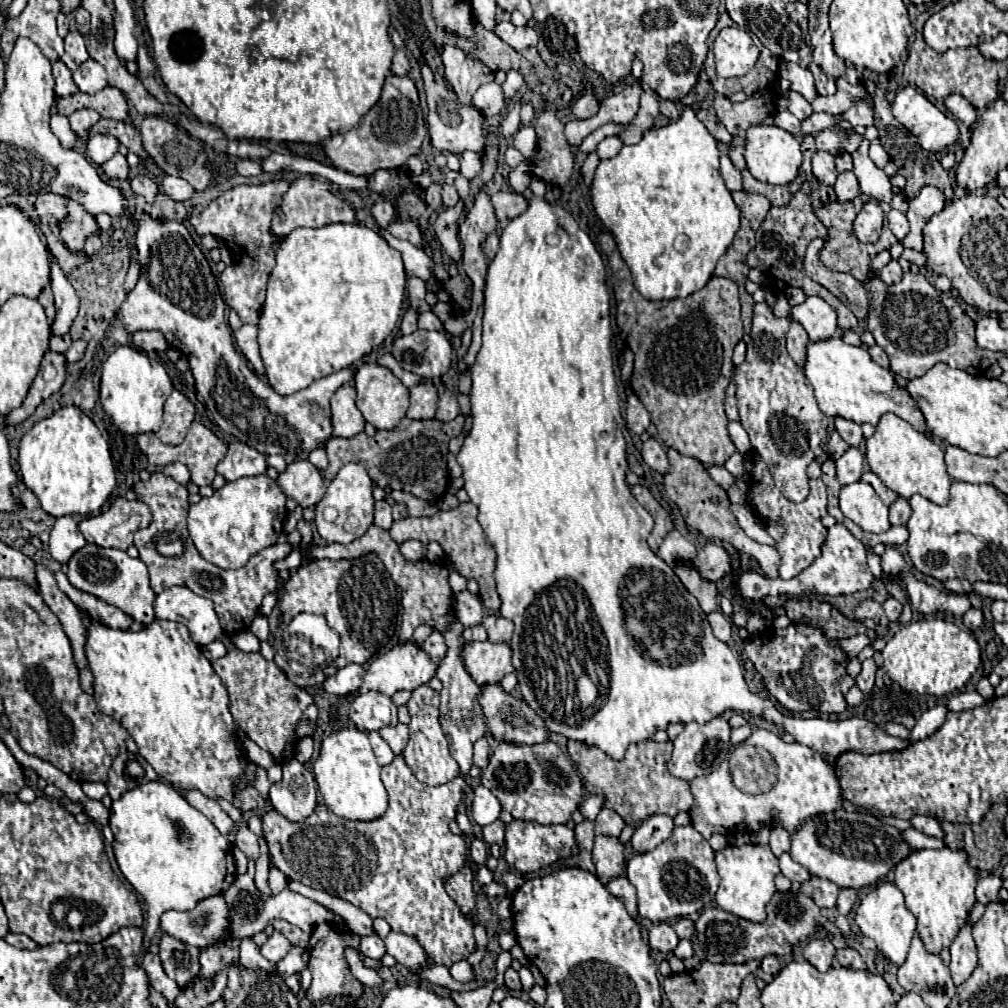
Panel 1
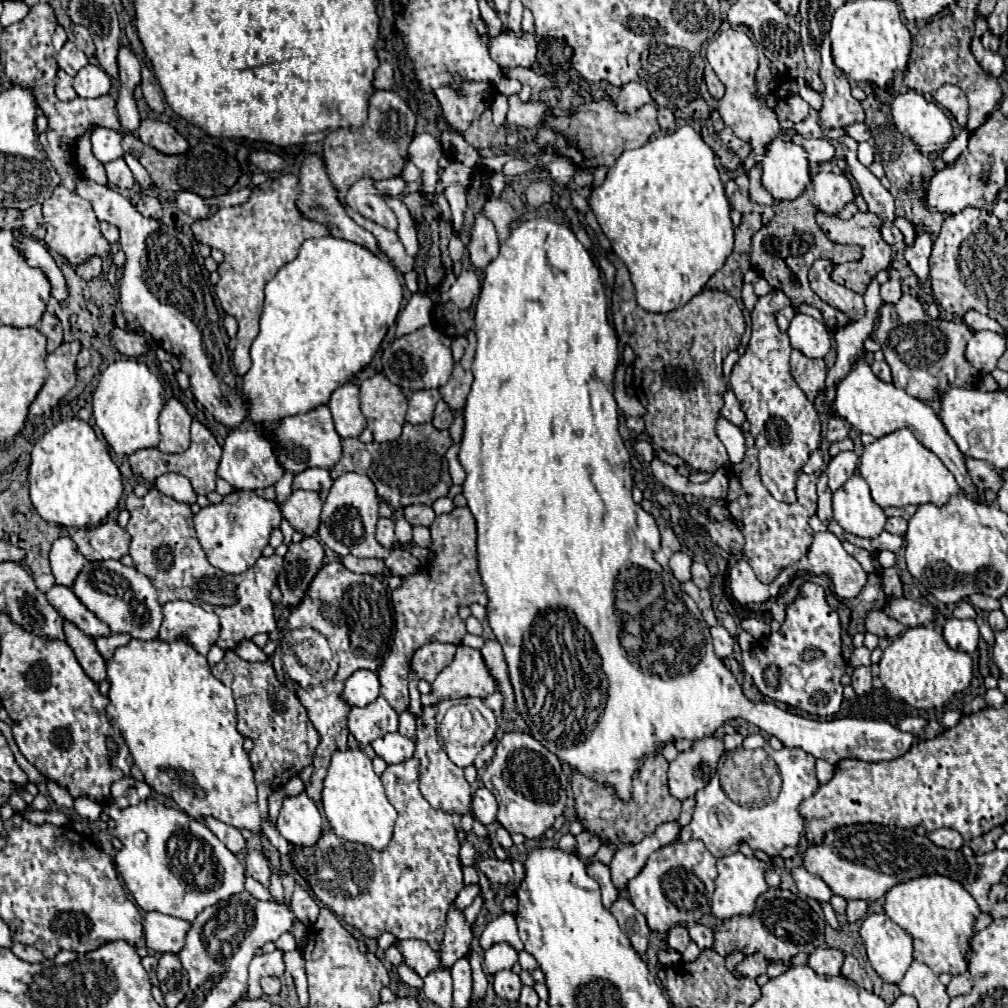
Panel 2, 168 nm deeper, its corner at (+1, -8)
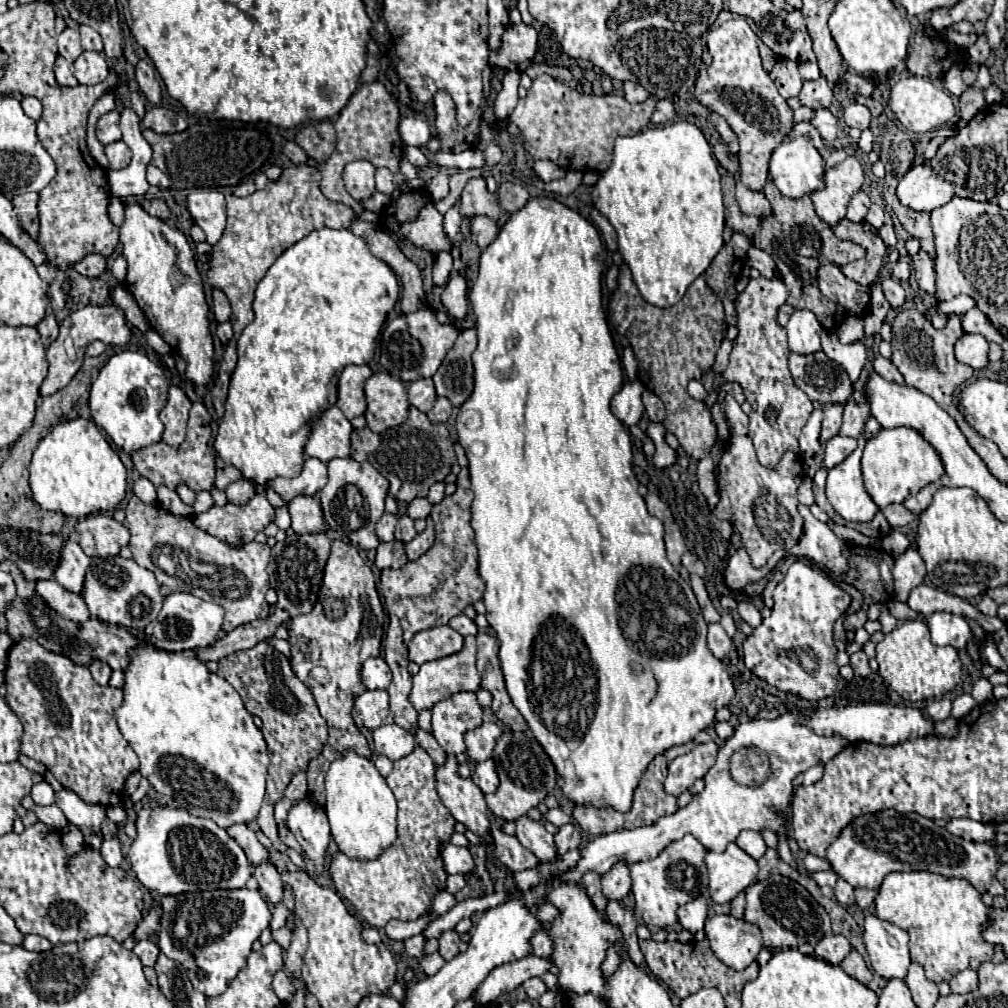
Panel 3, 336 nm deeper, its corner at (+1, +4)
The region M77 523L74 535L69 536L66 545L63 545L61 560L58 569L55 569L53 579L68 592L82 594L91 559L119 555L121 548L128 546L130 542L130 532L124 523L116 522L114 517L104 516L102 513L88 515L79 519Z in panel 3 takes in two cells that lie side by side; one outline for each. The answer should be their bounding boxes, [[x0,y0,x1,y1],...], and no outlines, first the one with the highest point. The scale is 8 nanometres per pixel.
[[73,513,130,559],[53,536,91,594]]

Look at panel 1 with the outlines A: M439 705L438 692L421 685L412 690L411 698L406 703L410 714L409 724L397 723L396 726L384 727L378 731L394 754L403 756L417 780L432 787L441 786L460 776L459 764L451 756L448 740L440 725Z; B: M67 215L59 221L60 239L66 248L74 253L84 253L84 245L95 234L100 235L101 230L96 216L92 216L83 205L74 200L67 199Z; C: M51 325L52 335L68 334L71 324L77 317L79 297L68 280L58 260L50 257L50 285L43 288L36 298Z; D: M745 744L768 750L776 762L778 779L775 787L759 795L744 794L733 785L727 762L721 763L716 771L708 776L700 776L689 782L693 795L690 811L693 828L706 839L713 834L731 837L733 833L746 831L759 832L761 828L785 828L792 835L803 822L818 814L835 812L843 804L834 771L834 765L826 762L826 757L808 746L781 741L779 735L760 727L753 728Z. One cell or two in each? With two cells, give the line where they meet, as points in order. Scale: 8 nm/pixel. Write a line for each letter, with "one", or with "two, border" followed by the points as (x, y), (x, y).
A: two, border (408, 725), (409, 737), (402, 749), (402, 754)
B: one
C: two, border (50, 285), (55, 309), (55, 317), (51, 326)
D: one

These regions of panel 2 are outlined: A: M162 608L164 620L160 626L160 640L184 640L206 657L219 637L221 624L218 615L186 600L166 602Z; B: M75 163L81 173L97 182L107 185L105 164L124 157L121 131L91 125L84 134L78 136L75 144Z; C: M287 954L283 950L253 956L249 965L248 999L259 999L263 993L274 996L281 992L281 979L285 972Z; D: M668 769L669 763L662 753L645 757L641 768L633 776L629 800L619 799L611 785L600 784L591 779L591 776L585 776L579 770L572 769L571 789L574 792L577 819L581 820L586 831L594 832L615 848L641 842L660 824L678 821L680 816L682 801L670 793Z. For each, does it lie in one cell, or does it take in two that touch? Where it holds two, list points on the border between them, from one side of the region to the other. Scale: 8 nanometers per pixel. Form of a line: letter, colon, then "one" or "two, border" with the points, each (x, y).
A: one
B: two, border (95, 127), (90, 134), (90, 148), (93, 155), (104, 165)
C: two, border (279, 978), (275, 975), (264, 976), (260, 980), (260, 987), (263, 992)
D: one

